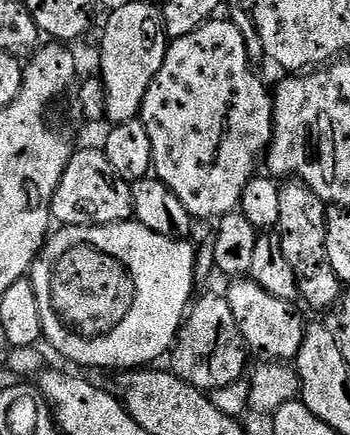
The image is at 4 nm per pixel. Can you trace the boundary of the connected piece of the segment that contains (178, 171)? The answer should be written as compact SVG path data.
M220 20L207 21L198 31L169 44L162 71L154 75L138 118L150 134L155 176L182 199L182 207L194 219L219 219L237 212L246 187L257 172L256 164L261 164L272 142L273 94L252 74L242 31L231 20Z

